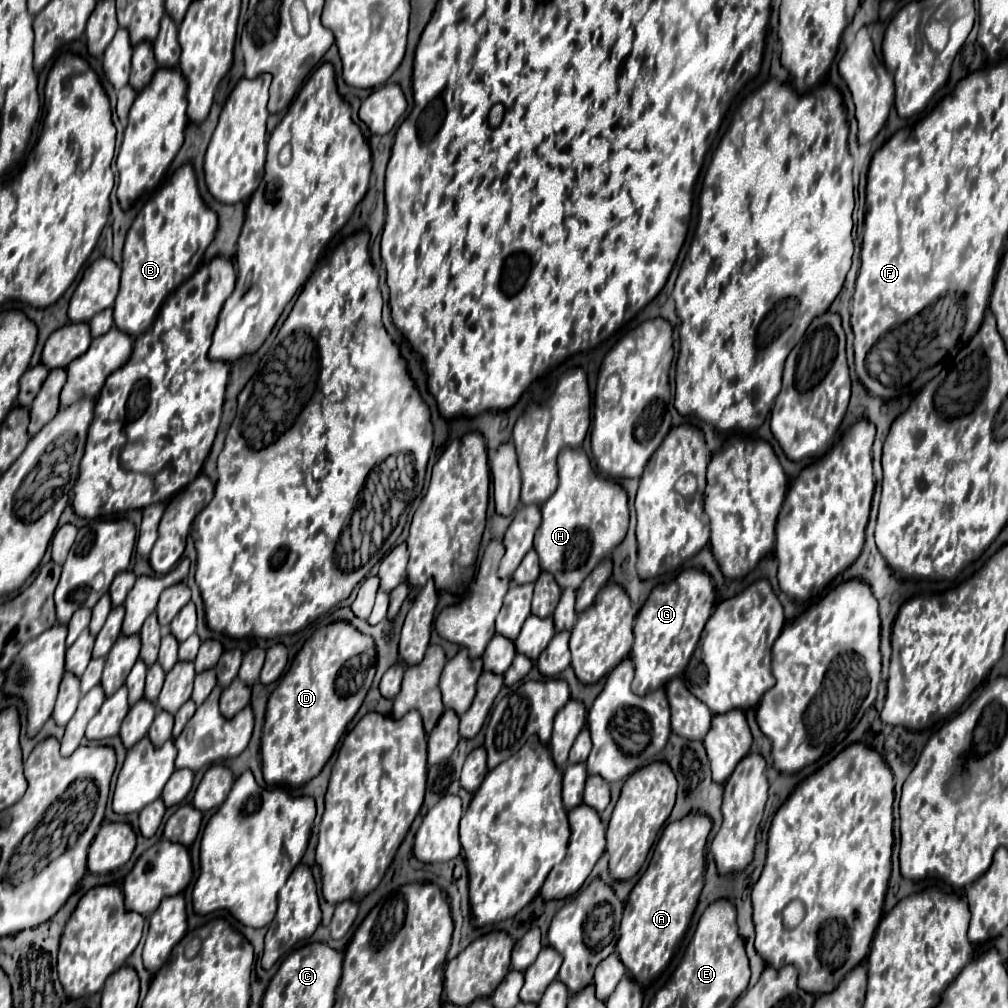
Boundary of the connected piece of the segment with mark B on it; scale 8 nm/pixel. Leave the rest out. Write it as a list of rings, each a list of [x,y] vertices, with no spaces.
[[[184,163],[174,171],[168,183],[162,185],[162,189],[154,191],[126,233],[122,283],[114,303],[114,325],[120,331],[138,337],[152,325],[168,293],[200,267],[204,251],[214,239],[216,227],[218,217],[208,205],[204,205],[192,165]]]

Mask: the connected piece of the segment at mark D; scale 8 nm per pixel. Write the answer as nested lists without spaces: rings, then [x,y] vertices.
[[[336,621],[314,631],[314,635],[298,651],[290,669],[286,671],[286,675],[282,677],[282,681],[268,699],[266,723],[262,731],[262,771],[268,785],[288,783],[300,787],[320,773],[320,769],[334,753],[340,737],[344,735],[346,725],[360,709],[372,685],[374,673],[376,673],[376,645],[372,637],[360,633],[346,621]]]

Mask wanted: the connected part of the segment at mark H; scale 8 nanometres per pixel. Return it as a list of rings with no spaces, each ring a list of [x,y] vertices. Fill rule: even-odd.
[[[562,449],[558,453],[558,489],[540,507],[542,525],[534,537],[540,567],[554,575],[556,583],[578,589],[596,563],[612,553],[628,531],[628,495],[618,483],[594,473],[582,449]]]

